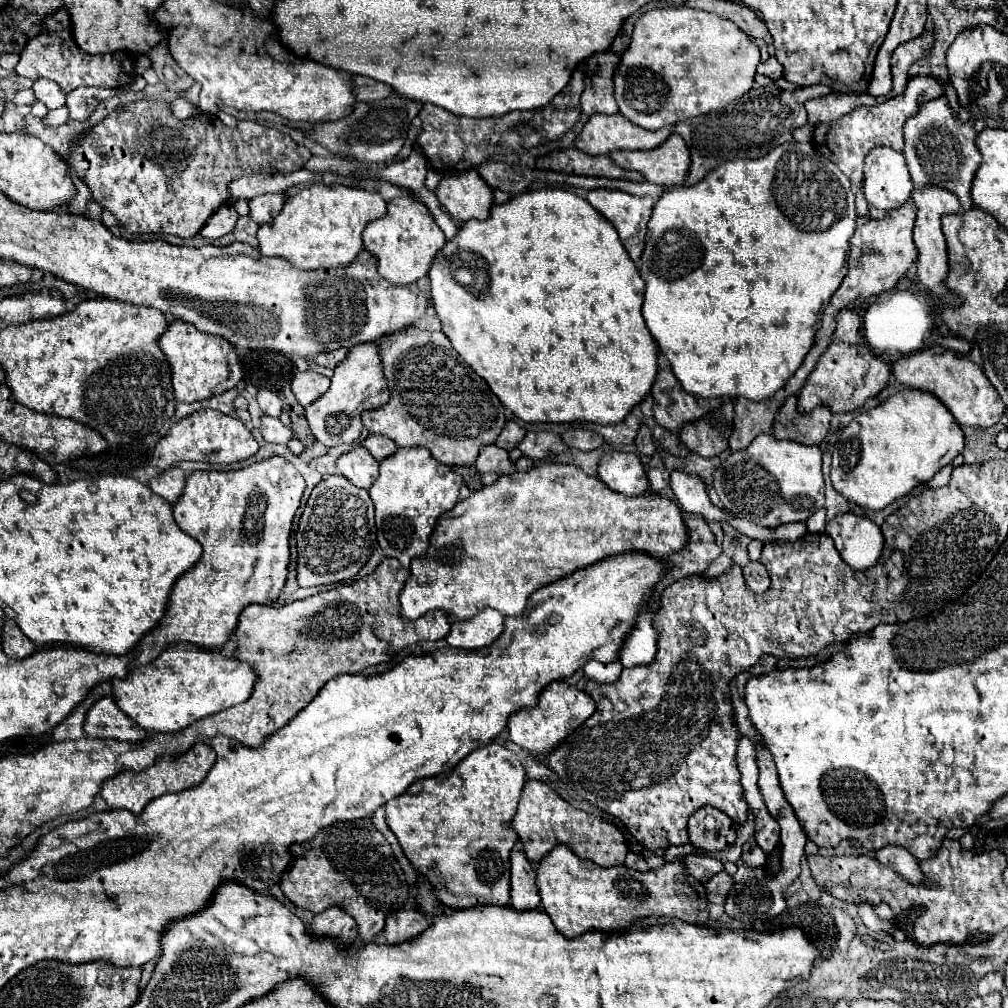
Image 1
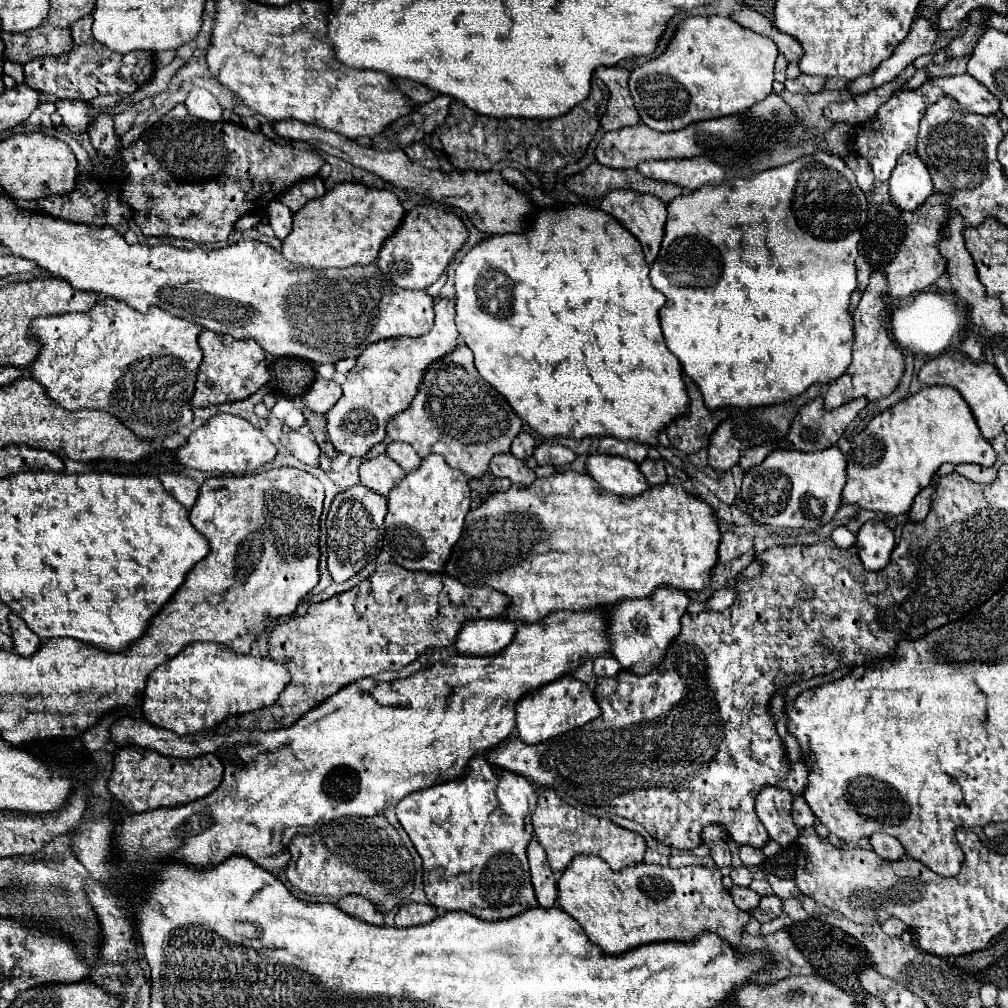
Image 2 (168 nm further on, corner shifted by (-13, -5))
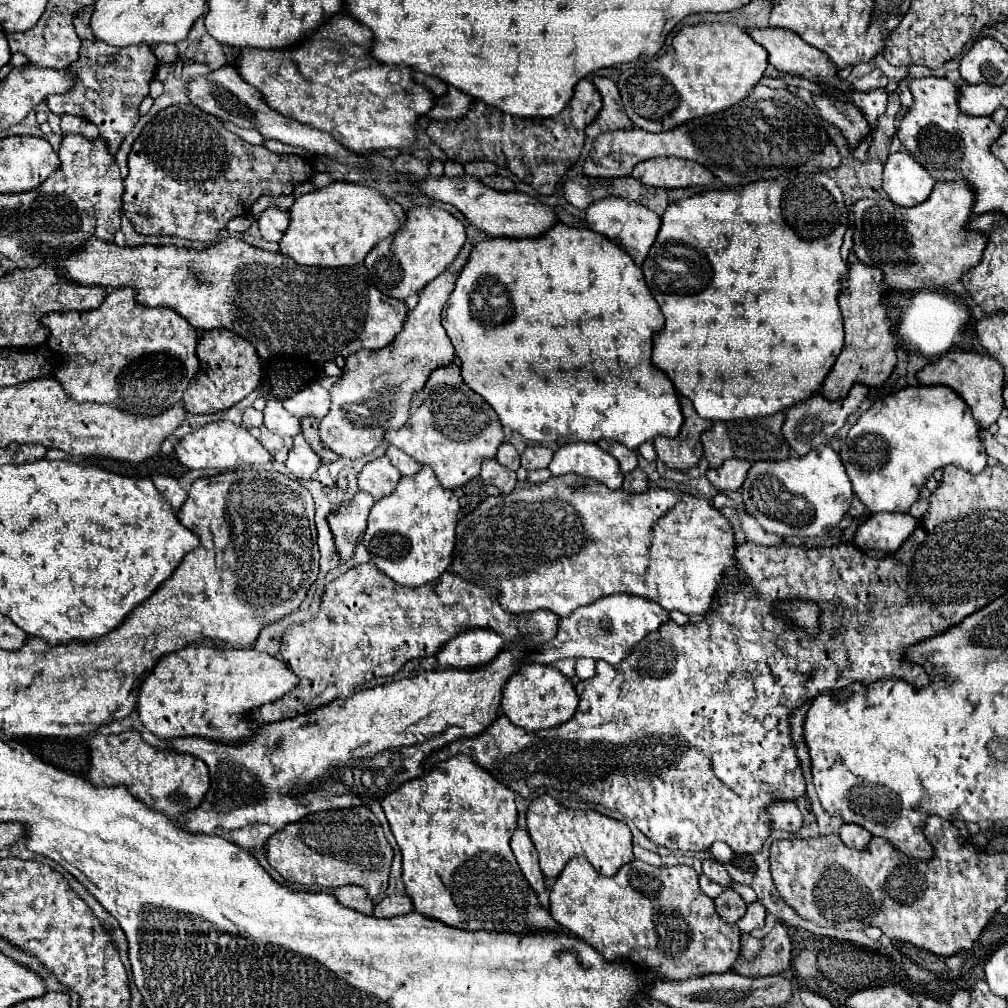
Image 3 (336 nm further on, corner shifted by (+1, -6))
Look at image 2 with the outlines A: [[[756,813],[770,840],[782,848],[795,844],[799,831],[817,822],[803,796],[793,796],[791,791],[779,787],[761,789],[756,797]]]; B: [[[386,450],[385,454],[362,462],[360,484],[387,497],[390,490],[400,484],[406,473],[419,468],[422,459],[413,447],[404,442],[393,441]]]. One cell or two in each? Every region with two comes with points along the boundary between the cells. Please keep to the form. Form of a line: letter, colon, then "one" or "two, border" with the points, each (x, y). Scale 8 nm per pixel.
A: two, border (793, 796), (791, 798), (791, 819), (799, 830)
B: two, border (386, 452), (396, 463), (405, 473)

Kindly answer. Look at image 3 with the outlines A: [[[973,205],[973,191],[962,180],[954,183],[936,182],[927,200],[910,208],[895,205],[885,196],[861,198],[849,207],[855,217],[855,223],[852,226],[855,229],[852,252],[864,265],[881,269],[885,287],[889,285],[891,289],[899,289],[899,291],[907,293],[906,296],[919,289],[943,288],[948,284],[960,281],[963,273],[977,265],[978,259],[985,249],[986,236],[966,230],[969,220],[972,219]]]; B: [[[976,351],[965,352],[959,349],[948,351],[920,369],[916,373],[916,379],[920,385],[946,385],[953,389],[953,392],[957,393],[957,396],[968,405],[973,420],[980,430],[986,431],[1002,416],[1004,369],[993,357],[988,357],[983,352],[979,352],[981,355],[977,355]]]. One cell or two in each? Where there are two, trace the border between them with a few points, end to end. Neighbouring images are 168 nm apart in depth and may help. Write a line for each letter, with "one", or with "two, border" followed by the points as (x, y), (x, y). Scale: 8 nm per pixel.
A: one
B: one

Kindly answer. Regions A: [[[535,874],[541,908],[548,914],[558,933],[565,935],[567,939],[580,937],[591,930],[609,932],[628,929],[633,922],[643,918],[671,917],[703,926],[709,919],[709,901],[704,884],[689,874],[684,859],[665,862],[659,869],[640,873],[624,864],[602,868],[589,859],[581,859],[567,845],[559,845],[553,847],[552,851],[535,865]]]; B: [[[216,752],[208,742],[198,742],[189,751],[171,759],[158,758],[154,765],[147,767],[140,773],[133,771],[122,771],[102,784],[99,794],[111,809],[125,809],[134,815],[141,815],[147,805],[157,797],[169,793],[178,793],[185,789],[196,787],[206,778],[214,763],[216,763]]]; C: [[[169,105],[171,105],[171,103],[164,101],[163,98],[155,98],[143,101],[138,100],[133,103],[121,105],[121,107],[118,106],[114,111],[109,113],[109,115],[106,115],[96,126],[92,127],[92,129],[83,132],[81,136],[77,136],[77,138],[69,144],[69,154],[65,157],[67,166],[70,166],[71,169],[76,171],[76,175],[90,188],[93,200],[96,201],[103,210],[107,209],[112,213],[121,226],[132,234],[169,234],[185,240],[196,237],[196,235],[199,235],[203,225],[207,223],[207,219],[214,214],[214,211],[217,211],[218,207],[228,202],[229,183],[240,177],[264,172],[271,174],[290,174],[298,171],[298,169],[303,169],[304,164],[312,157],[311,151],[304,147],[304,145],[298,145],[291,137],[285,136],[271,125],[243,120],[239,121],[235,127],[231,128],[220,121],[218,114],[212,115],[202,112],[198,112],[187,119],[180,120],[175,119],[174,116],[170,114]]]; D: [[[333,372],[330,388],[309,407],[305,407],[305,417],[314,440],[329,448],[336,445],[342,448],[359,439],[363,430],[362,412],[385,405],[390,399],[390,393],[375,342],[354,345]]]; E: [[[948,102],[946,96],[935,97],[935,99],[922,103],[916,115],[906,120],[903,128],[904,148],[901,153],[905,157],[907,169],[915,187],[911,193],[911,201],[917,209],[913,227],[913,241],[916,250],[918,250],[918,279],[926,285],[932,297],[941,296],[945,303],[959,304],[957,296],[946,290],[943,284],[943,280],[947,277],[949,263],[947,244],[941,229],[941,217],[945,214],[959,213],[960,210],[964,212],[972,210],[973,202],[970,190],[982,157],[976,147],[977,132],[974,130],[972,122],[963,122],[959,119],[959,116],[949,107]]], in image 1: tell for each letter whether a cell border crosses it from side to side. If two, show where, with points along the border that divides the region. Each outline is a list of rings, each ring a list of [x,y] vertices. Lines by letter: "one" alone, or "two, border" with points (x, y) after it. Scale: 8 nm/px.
A: one
B: one
C: one
D: one
E: two, border (915, 188), (929, 184), (946, 188), (957, 197), (961, 209)

